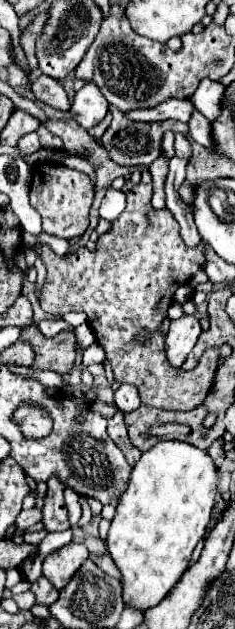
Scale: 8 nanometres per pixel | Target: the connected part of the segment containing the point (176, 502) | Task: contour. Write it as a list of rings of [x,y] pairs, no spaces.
[[[177,439],[159,441],[157,445],[153,445],[153,449],[145,451],[135,463],[129,487],[125,495],[121,495],[121,503],[117,505],[117,513],[111,521],[111,529],[107,535],[109,555],[121,571],[125,607],[137,611],[155,607],[187,571],[191,553],[195,545],[205,537],[205,527],[211,519],[211,509],[217,499],[215,481],[217,467],[213,465],[213,459],[207,455],[207,451],[191,447],[189,443]]]

